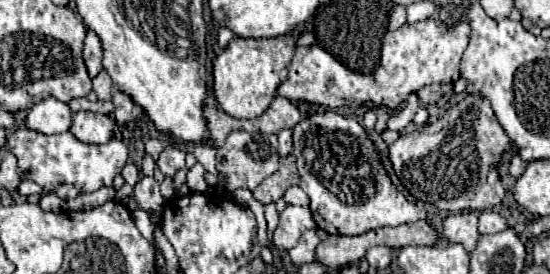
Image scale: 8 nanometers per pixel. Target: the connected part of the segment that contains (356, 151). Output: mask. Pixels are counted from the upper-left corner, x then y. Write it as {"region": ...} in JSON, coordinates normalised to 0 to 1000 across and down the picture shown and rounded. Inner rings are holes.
{"region":[[[582,409],[542,445],[531,482],[545,686],[564,723],[564,766],[578,832],[596,854],[647,861],[691,825],[727,825],[775,796],[775,766],[738,730],[713,672],[665,467],[644,431]]]}

